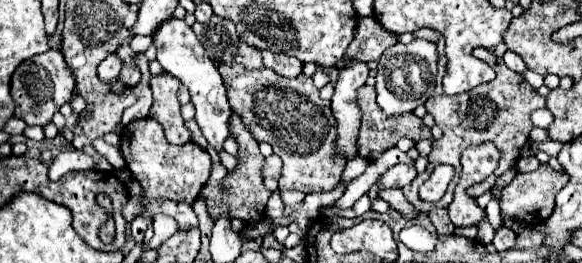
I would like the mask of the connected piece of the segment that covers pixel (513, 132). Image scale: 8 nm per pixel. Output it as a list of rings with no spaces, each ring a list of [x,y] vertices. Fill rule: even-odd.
[[[430,28],[416,30],[414,36],[434,42],[437,48],[438,74],[436,76],[436,86],[434,94],[426,100],[424,106],[426,106],[428,114],[434,116],[434,120],[436,120],[436,124],[442,128],[444,136],[434,142],[432,152],[430,152],[430,156],[428,156],[430,164],[428,164],[428,168],[424,170],[424,174],[418,174],[412,184],[408,184],[408,186],[402,188],[402,192],[404,192],[406,200],[408,200],[416,210],[428,214],[432,208],[448,208],[448,202],[452,202],[454,189],[461,171],[460,154],[462,154],[462,150],[468,148],[468,146],[478,146],[478,144],[488,142],[488,140],[494,142],[496,148],[498,148],[498,152],[500,152],[500,166],[496,168],[496,172],[494,172],[490,178],[486,178],[484,182],[474,184],[472,188],[468,188],[468,194],[472,194],[472,198],[478,198],[480,194],[492,190],[496,178],[502,176],[502,174],[512,166],[512,162],[518,158],[520,150],[528,144],[528,140],[530,140],[530,130],[534,128],[534,124],[532,124],[532,120],[530,120],[532,110],[544,108],[546,104],[544,104],[544,98],[538,96],[536,90],[522,78],[522,74],[512,72],[502,60],[494,58],[494,54],[492,54],[490,50],[486,50],[486,48],[476,48],[476,50],[474,50],[474,56],[480,58],[480,60],[484,60],[484,62],[488,62],[488,66],[496,72],[496,78],[494,78],[492,82],[488,82],[488,84],[480,84],[478,88],[474,88],[474,90],[470,90],[470,92],[464,92],[464,94],[458,94],[458,96],[448,96],[448,94],[444,94],[442,79],[444,76],[445,63],[447,62],[445,57],[444,36],[438,34],[438,32],[434,32],[434,30],[430,30]],[[438,164],[450,164],[450,166],[454,166],[455,175],[453,181],[451,181],[448,186],[448,190],[446,190],[446,194],[444,194],[444,198],[442,198],[440,202],[436,202],[436,204],[428,204],[428,202],[422,202],[422,200],[418,198],[418,188],[428,180],[428,176],[430,176],[432,170],[434,170],[434,166],[438,166]]]

